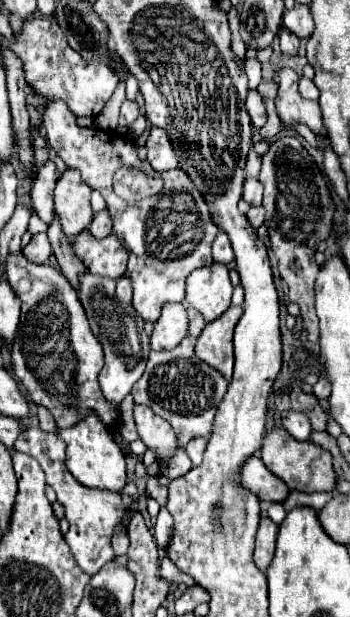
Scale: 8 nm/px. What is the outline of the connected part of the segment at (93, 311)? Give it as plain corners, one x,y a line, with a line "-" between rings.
84,273
80,277
78,295
80,295
80,301
86,309
88,319
90,319
90,327
92,327
94,335
98,337
98,341
104,347
104,367
98,375
102,395
108,401
110,407
118,409
122,399
130,393
132,385
144,373
148,353
150,353
150,339
144,333
144,321
136,315
136,311
132,311
132,305
116,303
114,287
116,287
116,281
100,279
98,275

